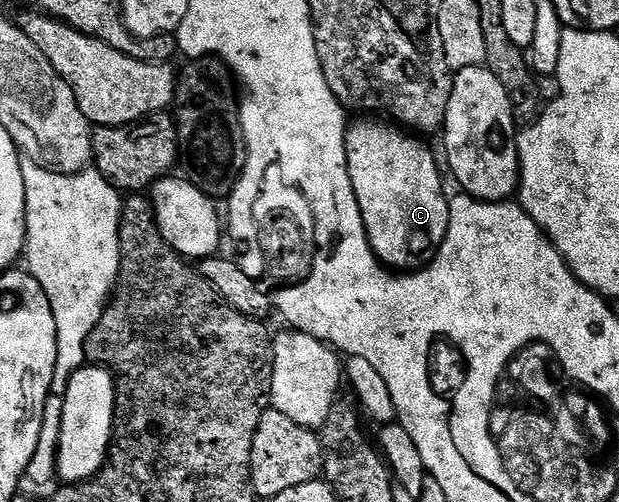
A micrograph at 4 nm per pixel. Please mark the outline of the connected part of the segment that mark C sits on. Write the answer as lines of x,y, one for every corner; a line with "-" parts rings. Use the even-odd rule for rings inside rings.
381,119
348,122
345,130
347,168
351,187
363,215
369,245
382,265
393,271
416,271
429,264
443,243
449,226
449,201
445,197
443,179
435,167
433,150
428,144
416,141
416,136
402,131
396,124

